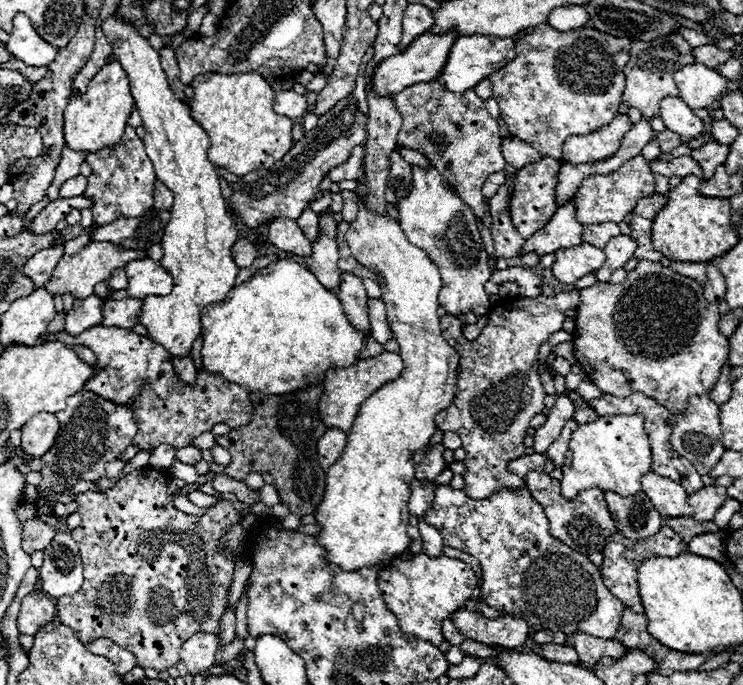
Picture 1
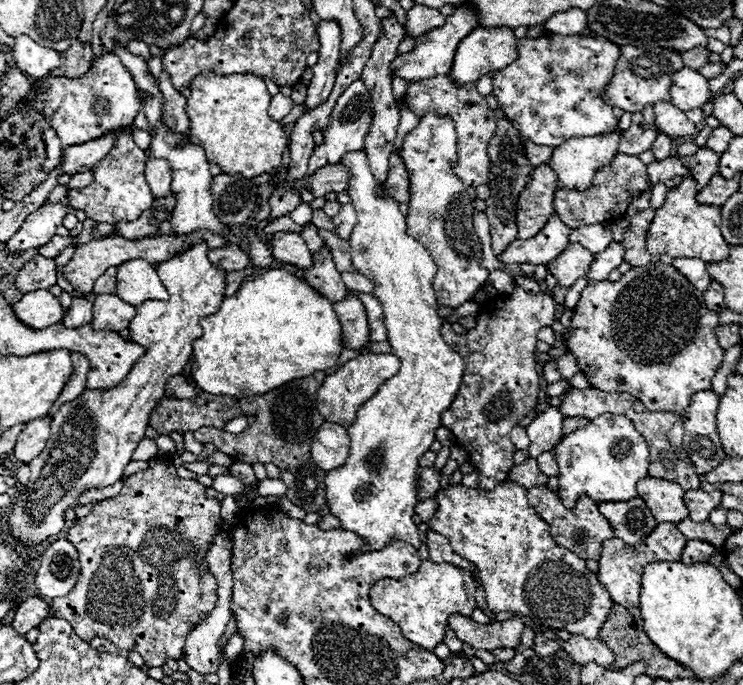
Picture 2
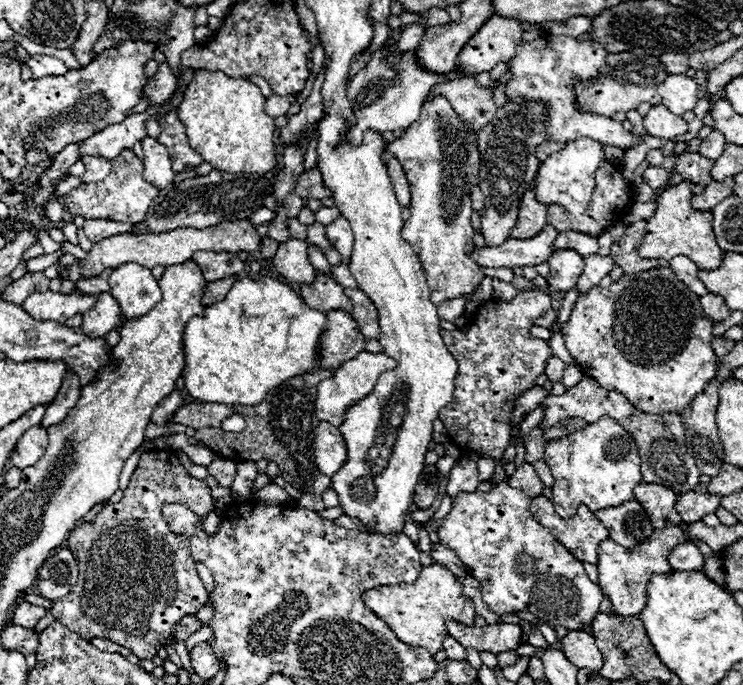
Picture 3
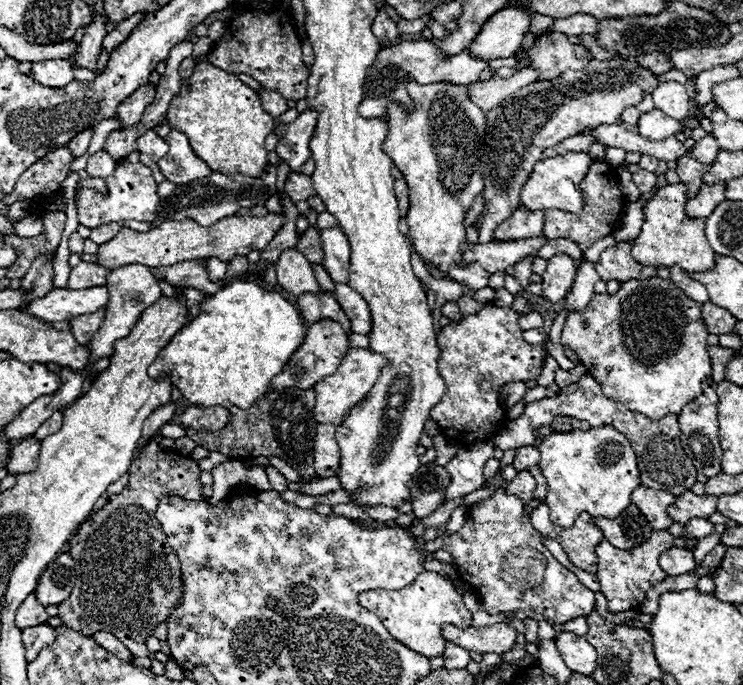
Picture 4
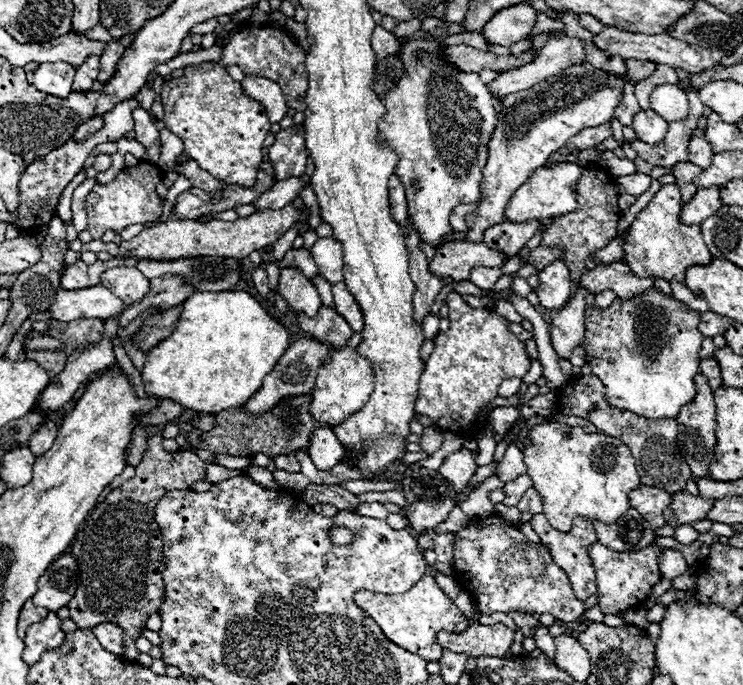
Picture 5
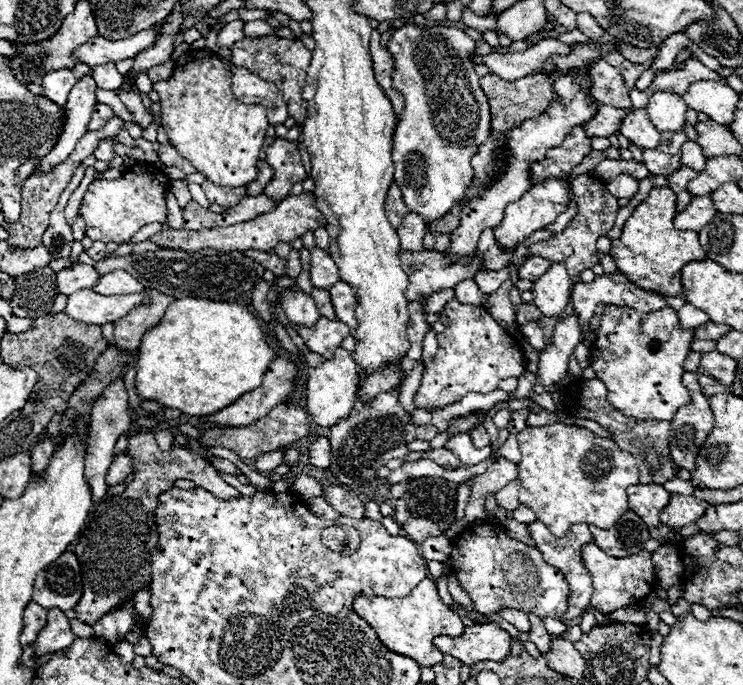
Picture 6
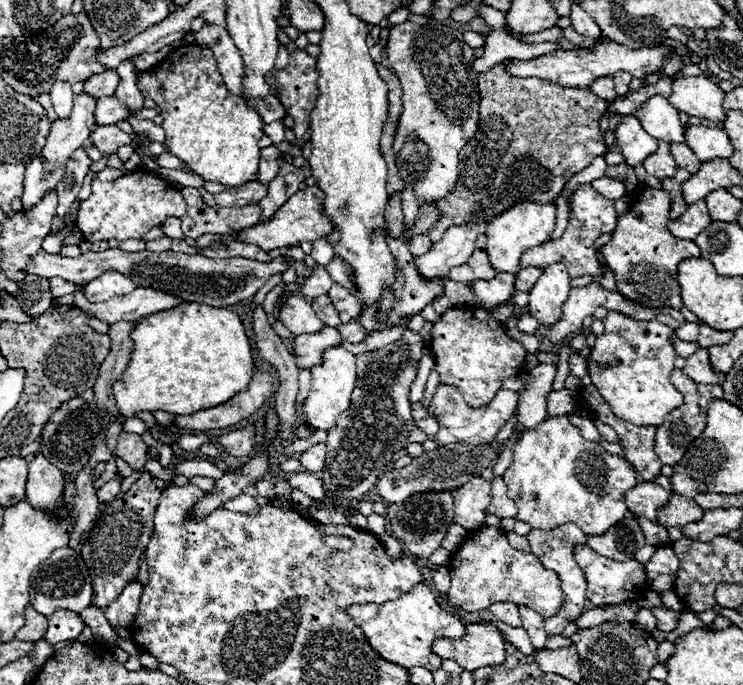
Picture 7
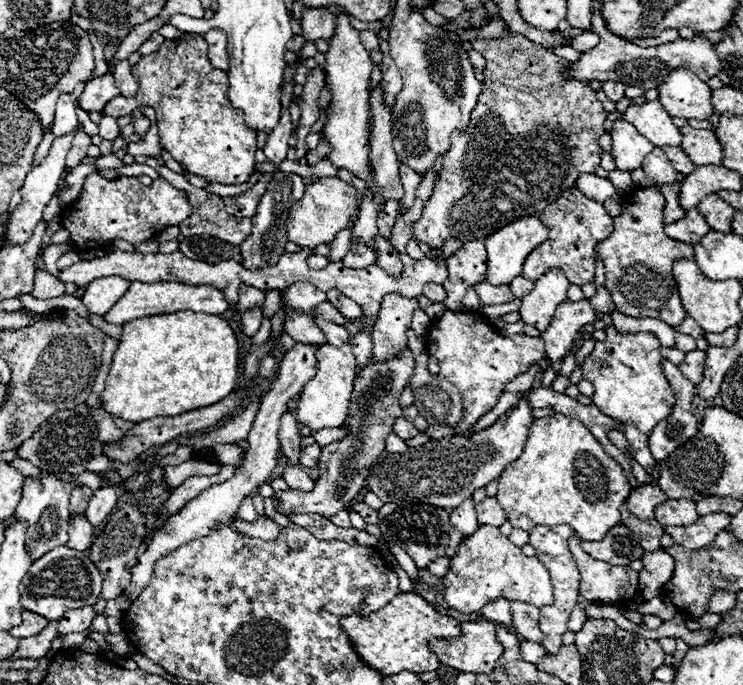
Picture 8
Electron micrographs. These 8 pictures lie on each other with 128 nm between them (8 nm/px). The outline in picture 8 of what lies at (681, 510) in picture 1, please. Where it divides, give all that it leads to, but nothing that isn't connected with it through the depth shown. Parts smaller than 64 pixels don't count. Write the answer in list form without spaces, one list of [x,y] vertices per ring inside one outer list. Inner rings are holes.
[[[648,484],[634,488],[626,500],[626,506],[640,520],[652,520],[656,506],[666,500],[668,496],[658,488],[658,484]]]

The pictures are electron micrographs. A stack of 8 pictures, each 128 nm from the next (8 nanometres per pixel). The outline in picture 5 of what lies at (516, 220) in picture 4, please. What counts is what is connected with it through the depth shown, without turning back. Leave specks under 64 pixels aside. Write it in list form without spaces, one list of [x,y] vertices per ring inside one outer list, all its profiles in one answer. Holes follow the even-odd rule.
[[[504,220],[484,232],[484,242],[492,250],[506,252],[508,256],[516,256],[528,244],[528,240],[534,238],[540,226],[542,226],[540,220],[518,222],[518,224]]]

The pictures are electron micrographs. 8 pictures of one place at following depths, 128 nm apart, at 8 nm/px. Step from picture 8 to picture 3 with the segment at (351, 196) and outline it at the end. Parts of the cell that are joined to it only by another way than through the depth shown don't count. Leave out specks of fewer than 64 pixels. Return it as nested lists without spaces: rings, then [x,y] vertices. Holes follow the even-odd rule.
[[[248,220],[238,222],[226,222],[218,224],[214,228],[176,228],[174,232],[162,232],[162,234],[118,234],[104,240],[98,240],[92,244],[92,250],[88,256],[80,262],[80,276],[82,278],[94,278],[100,276],[106,268],[118,268],[126,262],[136,262],[146,268],[154,266],[172,266],[178,262],[186,262],[194,256],[198,250],[212,250],[212,252],[254,252],[260,248],[260,234]]]

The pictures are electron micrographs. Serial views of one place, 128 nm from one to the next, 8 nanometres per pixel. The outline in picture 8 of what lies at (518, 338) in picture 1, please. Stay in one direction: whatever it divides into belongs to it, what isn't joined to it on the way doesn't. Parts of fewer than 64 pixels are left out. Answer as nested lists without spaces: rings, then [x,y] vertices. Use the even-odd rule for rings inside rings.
[[[446,310],[442,318],[438,318],[430,332],[428,332],[428,354],[434,356],[440,362],[440,376],[450,380],[458,390],[462,392],[464,400],[464,422],[456,427],[432,426],[424,432],[430,438],[445,438],[452,434],[466,432],[474,420],[482,418],[494,404],[498,402],[504,384],[508,384],[512,378],[516,378],[522,372],[528,372],[528,368],[538,362],[540,358],[546,358],[544,352],[544,340],[540,336],[500,336],[482,316],[476,314],[458,314]]]

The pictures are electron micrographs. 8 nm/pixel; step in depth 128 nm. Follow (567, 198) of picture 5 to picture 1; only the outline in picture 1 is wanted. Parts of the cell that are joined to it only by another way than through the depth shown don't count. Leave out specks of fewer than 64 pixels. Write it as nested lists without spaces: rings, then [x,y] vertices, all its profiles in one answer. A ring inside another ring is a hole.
[[[616,114],[614,120],[604,128],[598,128],[586,136],[570,136],[564,144],[564,162],[582,164],[590,160],[610,158],[632,126],[634,124],[626,114]]]

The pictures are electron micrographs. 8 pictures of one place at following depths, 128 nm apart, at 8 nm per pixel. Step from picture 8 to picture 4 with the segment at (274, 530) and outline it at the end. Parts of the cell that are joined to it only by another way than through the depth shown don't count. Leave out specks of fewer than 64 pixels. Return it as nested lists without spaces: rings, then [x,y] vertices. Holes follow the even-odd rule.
[[[150,442],[140,456],[130,466],[130,480],[122,494],[110,498],[110,502],[90,516],[82,528],[70,538],[70,556],[76,562],[78,580],[66,602],[58,604],[58,618],[76,632],[84,636],[94,636],[94,632],[110,632],[126,644],[134,656],[148,656],[146,638],[154,634],[154,628],[182,604],[184,584],[182,584],[182,566],[178,554],[164,542],[166,534],[162,532],[160,522],[156,520],[158,500],[164,496],[182,496],[186,500],[202,500],[202,482],[198,462],[184,454],[166,452],[160,444]]]

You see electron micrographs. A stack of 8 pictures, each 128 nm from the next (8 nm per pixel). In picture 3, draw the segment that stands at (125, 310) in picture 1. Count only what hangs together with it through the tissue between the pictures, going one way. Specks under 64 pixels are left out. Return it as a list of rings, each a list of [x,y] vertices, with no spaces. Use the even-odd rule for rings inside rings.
[[[102,292],[96,304],[82,316],[82,330],[90,338],[106,336],[110,330],[122,326],[122,310],[110,292]]]

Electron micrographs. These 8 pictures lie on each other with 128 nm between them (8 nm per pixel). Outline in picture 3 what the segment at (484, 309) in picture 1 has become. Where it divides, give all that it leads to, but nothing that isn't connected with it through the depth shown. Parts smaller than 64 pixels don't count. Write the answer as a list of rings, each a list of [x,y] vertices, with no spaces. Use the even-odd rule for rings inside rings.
[[[438,96],[432,102],[424,102],[420,116],[422,118],[406,128],[406,134],[400,140],[388,144],[388,152],[404,166],[412,190],[412,216],[404,222],[400,234],[410,240],[420,254],[428,272],[426,282],[430,300],[438,306],[446,300],[474,292],[484,278],[482,268],[470,258],[470,252],[476,250],[474,228],[470,222],[470,190],[474,184],[466,182],[478,180],[480,154],[476,148],[476,134],[464,130],[462,120],[452,112],[446,98]],[[458,132],[464,132],[464,138]]]

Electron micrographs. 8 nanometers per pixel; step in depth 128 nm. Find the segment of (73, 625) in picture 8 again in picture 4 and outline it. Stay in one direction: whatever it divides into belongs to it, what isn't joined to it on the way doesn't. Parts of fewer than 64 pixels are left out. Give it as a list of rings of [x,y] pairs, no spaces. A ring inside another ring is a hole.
[[[48,624],[22,628],[22,644],[26,648],[26,662],[32,662],[38,656],[38,652],[52,642],[54,642],[54,630]]]

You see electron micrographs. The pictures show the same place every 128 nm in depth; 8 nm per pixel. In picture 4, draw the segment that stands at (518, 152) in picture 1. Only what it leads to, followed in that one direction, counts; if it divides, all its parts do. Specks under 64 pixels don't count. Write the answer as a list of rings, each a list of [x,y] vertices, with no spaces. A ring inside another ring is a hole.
[[[570,136],[558,144],[554,144],[552,148],[546,148],[542,152],[542,158],[554,158],[558,154],[566,154],[566,152],[582,152],[588,150],[594,144],[594,140],[590,140],[590,136]]]

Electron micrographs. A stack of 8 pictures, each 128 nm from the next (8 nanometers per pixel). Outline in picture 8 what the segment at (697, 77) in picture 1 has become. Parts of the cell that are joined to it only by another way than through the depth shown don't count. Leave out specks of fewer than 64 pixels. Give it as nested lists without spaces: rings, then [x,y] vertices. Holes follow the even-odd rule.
[[[658,100],[630,106],[624,120],[630,120],[630,124],[634,124],[634,128],[638,128],[638,132],[642,132],[642,136],[646,136],[654,146],[680,146],[682,142],[680,130]]]

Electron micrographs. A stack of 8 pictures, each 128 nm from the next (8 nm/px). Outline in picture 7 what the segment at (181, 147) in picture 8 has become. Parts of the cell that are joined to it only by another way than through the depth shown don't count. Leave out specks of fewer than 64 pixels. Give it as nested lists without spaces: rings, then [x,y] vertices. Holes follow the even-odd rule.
[[[186,44],[176,48],[166,60],[142,72],[138,86],[146,98],[152,98],[162,108],[162,116],[164,116],[162,128],[166,132],[168,152],[172,152],[176,158],[186,162],[196,176],[232,188],[238,188],[256,176],[260,162],[258,140],[264,136],[262,130],[264,122],[256,110],[244,104],[242,98],[228,92],[210,48],[198,44]],[[102,96],[96,100],[96,110],[94,110],[96,126],[116,124],[118,120],[124,120],[124,116],[128,116],[128,108],[114,96]]]

